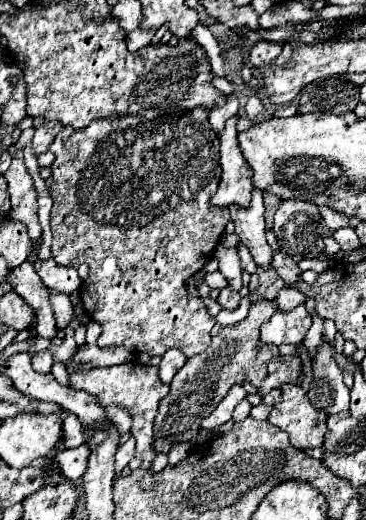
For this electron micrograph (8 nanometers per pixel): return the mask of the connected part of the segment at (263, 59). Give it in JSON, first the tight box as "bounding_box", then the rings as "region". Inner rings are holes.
{"bounding_box":[249,42,281,72],"region":[[[257,42],[257,46],[249,50],[249,64],[259,72],[265,66],[269,66],[269,62],[275,62],[279,54],[281,54],[279,42]]]}

